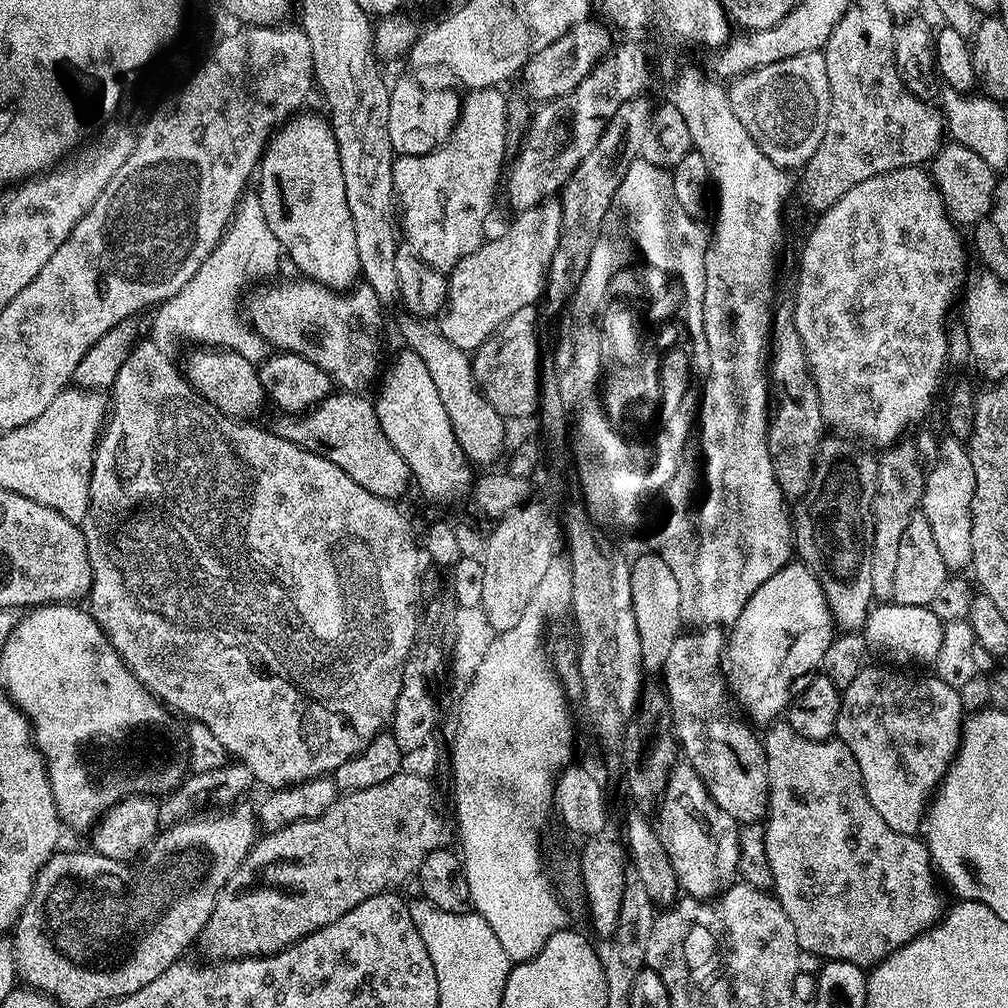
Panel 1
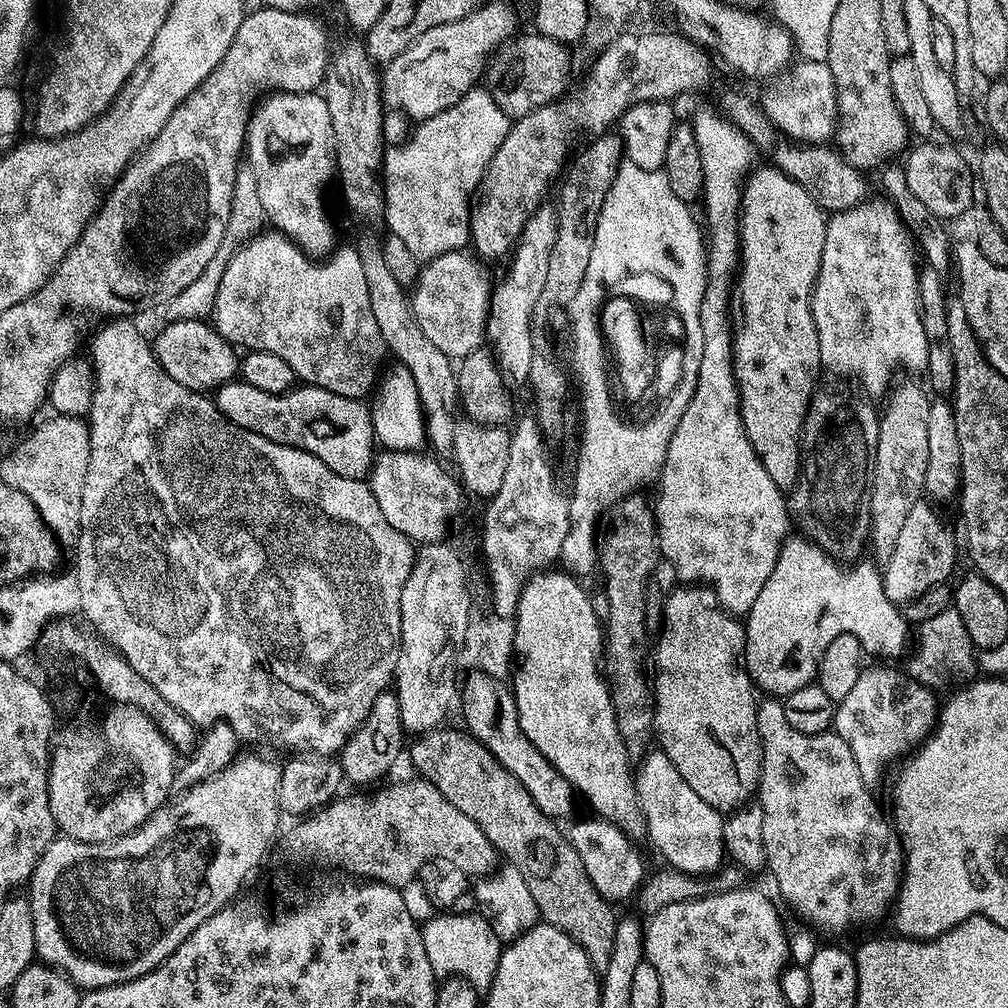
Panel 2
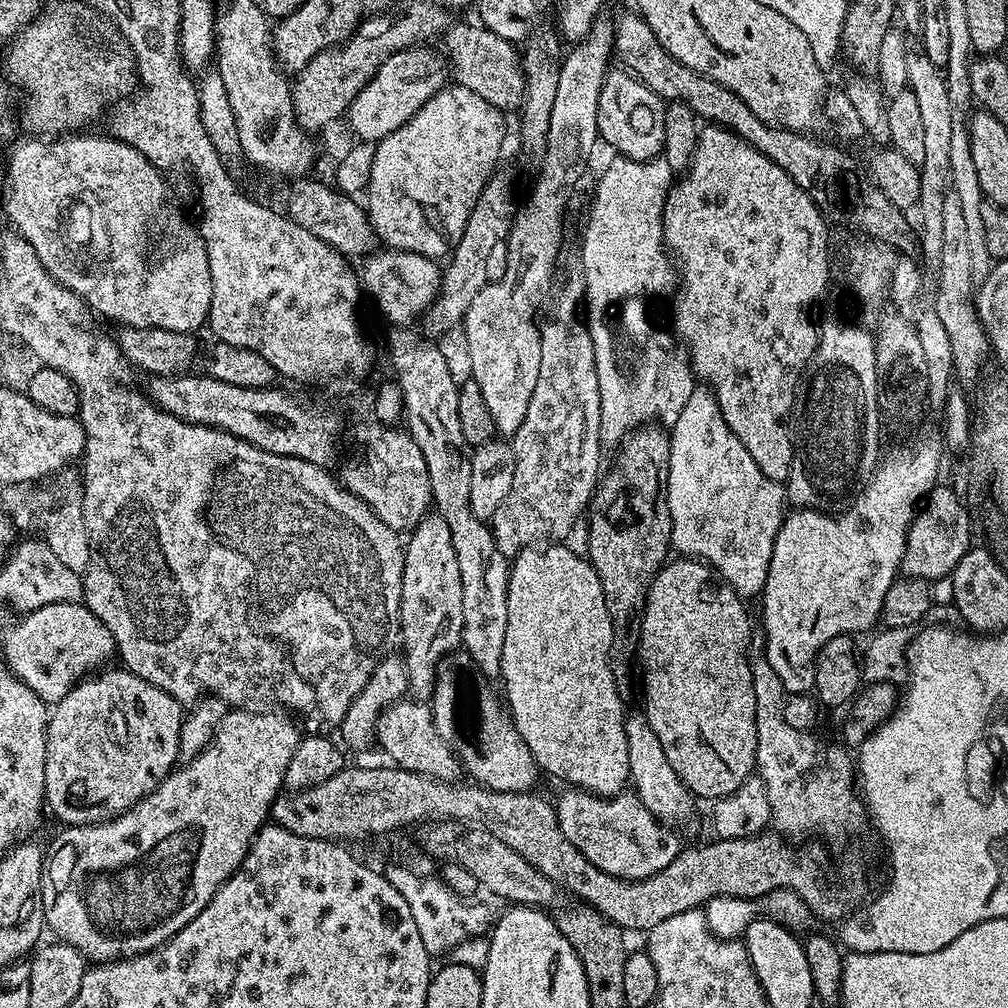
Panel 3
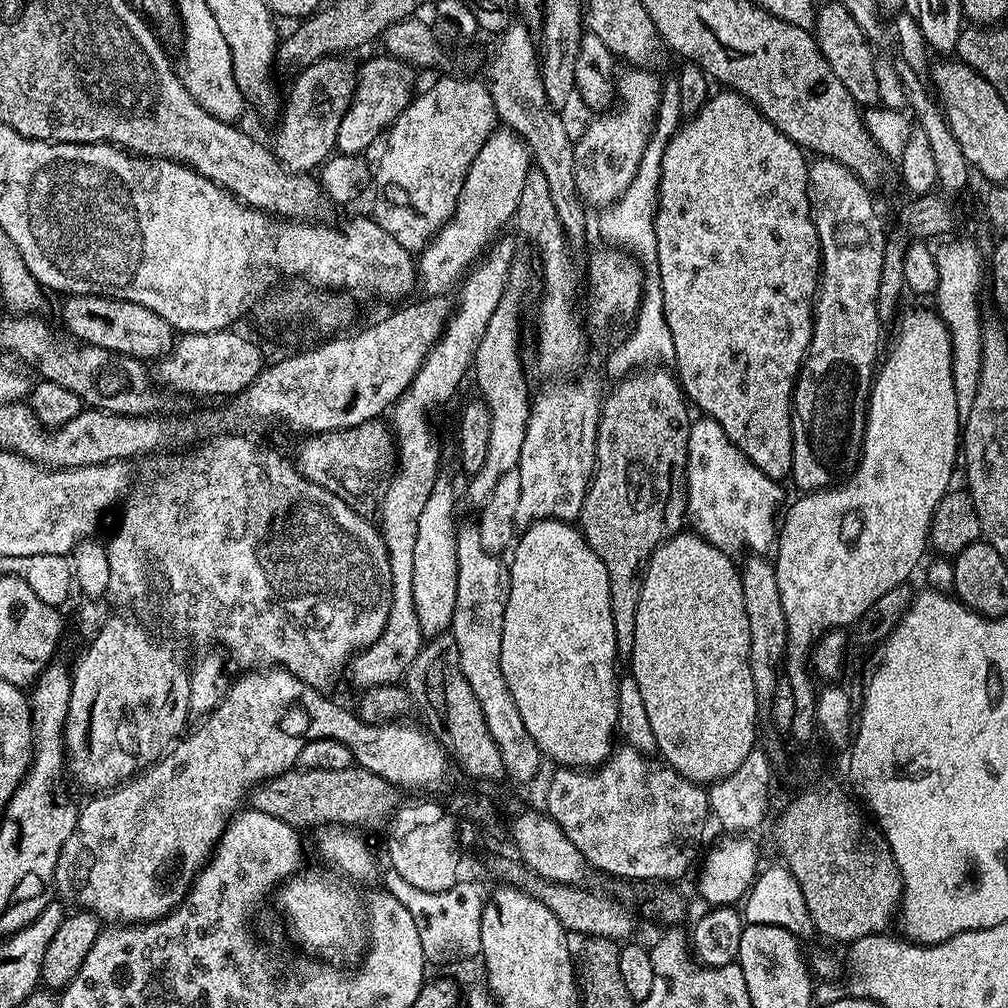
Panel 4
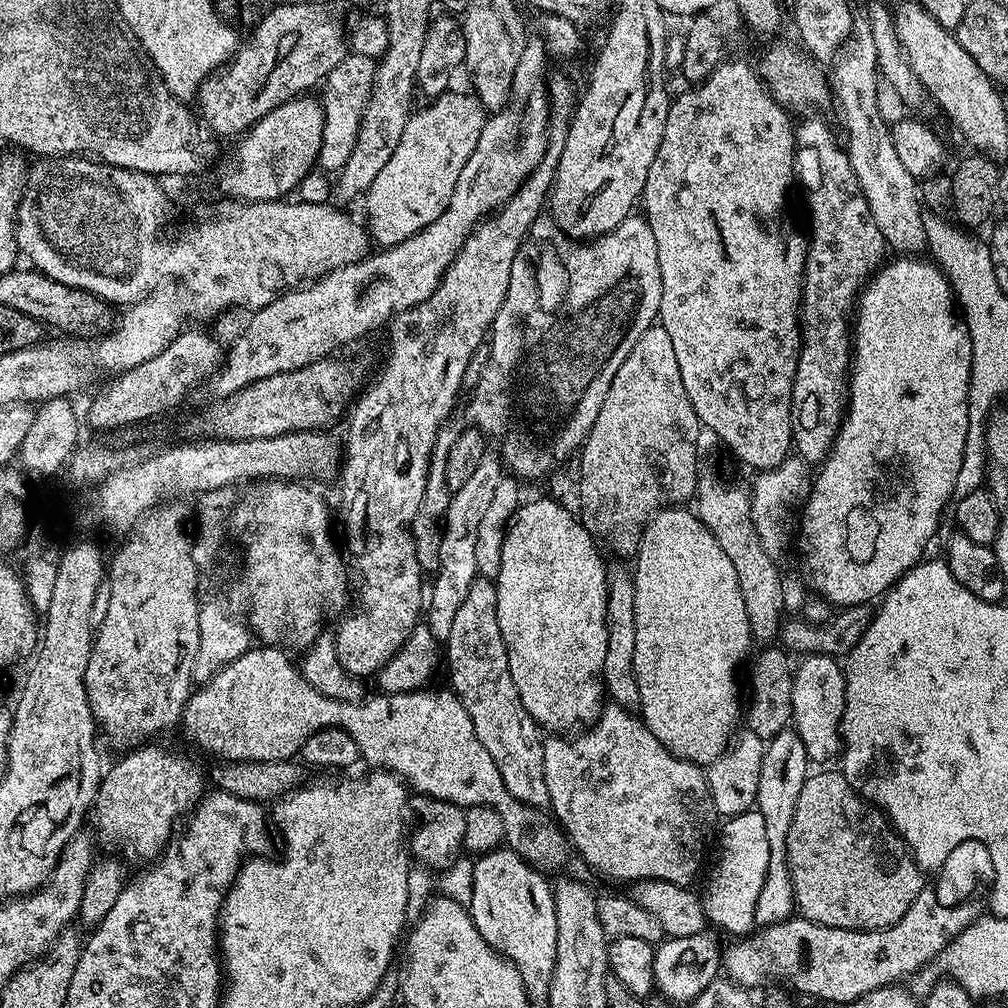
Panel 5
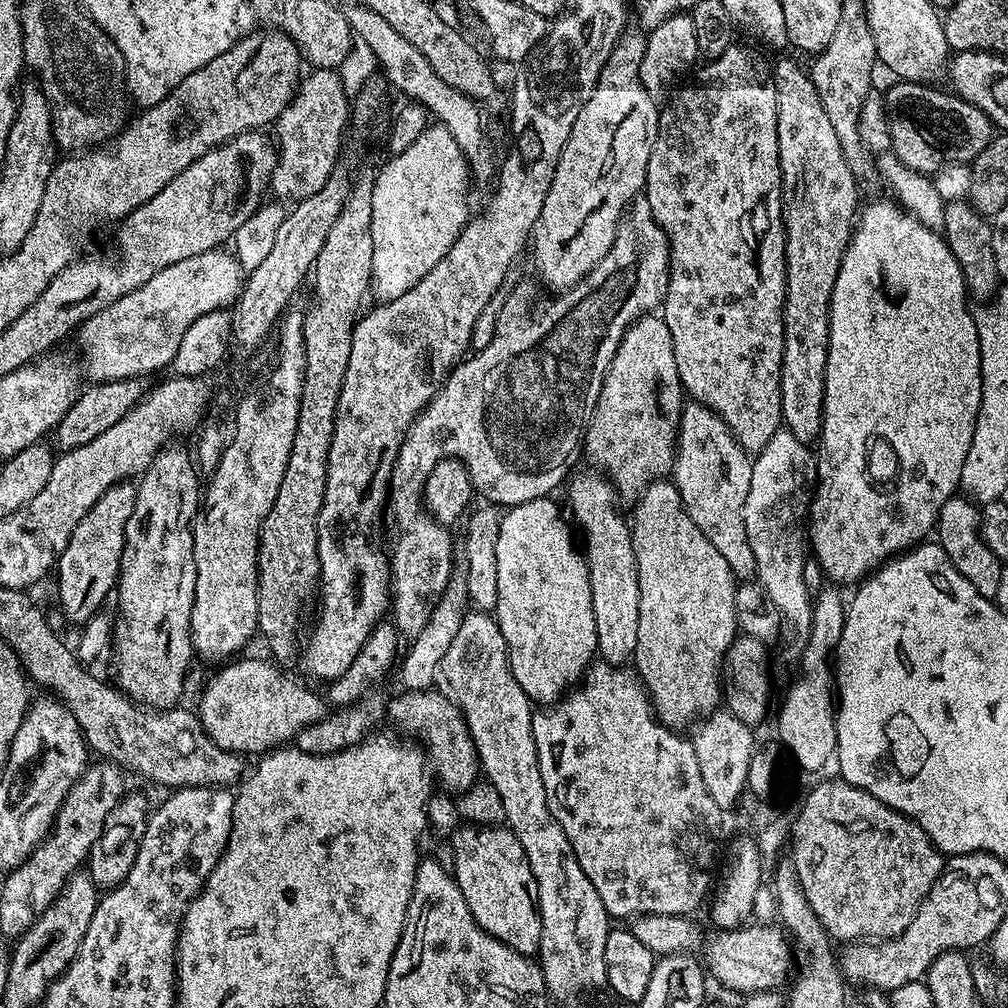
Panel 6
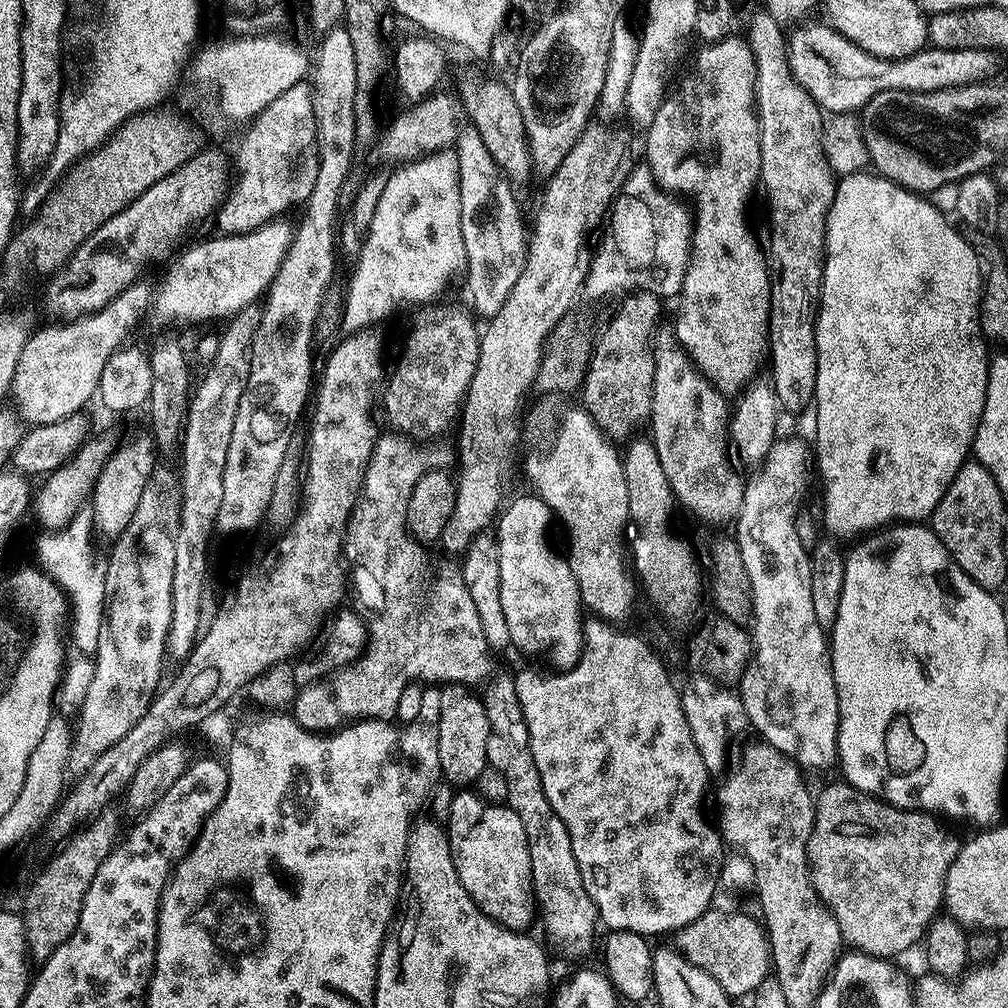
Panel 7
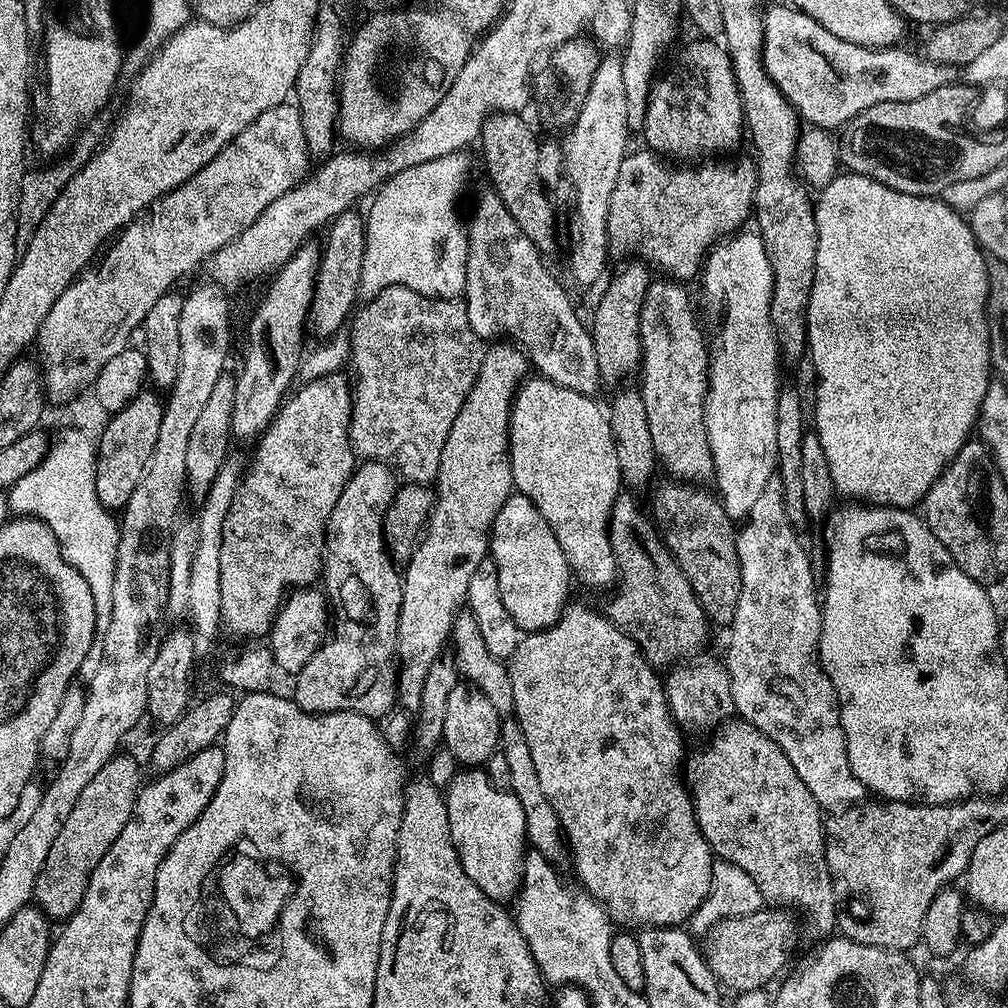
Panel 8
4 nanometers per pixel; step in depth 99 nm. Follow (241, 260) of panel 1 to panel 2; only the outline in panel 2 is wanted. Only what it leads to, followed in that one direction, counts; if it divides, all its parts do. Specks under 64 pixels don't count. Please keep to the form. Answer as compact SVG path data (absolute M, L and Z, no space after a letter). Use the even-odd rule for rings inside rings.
M241 163L236 169L234 194L230 202L230 218L226 222L226 230L220 248L216 251L216 256L210 258L210 262L206 262L206 270L202 270L200 277L194 282L190 282L190 286L186 286L186 290L182 290L171 300L172 314L170 316L172 320L194 320L209 315L212 305L216 302L218 286L222 282L222 274L226 270L232 253L240 245L247 244L253 236L265 227L265 224L266 217L262 210L262 202L258 199L258 181L254 178L254 170L248 163Z

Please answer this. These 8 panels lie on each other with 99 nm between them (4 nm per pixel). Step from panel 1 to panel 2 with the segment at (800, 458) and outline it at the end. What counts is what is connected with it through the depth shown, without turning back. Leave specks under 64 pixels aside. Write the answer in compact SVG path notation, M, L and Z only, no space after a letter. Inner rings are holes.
M757 167L745 179L740 194L740 262L738 265L738 279L734 284L734 292L738 297L740 295L740 309L734 312L734 339L732 342L732 366L736 373L736 383L740 389L740 417L744 423L746 434L754 446L756 456L766 466L766 474L774 478L774 482L782 490L791 490L795 488L796 483L800 481L800 433L804 431L804 419L808 413L808 403L812 401L812 393L818 387L816 375L822 372L820 362L820 347L818 346L818 330L814 326L812 317L812 291L818 278L818 270L822 262L822 246L826 246L826 226L828 225L826 213L823 208L819 208L806 194L798 182L794 182L784 172L775 167L768 168Z

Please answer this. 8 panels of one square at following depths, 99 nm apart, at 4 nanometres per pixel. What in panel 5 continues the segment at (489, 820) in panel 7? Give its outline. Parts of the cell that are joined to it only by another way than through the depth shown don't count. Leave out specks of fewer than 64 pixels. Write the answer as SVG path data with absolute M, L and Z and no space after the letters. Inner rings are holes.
M507 846L485 852L473 866L470 911L474 926L495 952L516 965L532 1002L547 997L556 961L558 920L548 880Z

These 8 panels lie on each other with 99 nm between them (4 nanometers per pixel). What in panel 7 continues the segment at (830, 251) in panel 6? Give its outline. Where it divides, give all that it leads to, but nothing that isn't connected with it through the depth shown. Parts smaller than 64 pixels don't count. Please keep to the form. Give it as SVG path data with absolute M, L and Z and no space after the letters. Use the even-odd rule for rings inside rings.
M759 10L752 16L748 24L746 39L756 55L756 117L760 123L760 184L762 192L768 195L768 244L766 240L766 259L768 271L772 277L772 293L770 294L770 314L768 315L768 350L770 353L770 368L772 364L772 380L770 387L776 393L776 403L781 409L789 408L792 412L800 412L804 407L811 405L816 398L816 309L820 306L820 291L822 290L822 274L824 273L824 239L826 238L826 222L828 211L834 202L834 194L838 183L837 173L833 172L824 152L824 125L825 117L819 104L814 102L807 90L803 88L792 73L788 61L788 41L785 29L765 10Z

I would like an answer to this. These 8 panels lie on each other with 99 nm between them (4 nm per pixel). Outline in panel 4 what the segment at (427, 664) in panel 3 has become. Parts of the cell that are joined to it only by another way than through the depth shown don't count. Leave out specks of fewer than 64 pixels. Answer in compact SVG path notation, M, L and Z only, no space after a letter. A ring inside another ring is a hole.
M444 474L437 475L433 489L426 500L422 511L418 516L417 537L414 542L413 557L413 589L415 613L418 614L420 629L427 637L447 631L451 627L454 602L457 601L457 544L456 530L458 527L456 520L456 488L444 477Z

